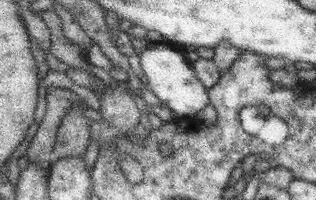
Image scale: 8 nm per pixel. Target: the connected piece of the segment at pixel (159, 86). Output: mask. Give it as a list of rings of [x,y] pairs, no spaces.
[[[159,41],[137,51],[145,88],[153,92],[157,99],[177,116],[194,117],[197,111],[201,111],[209,103],[207,89],[197,79],[183,49],[176,51],[166,45],[165,41]]]

